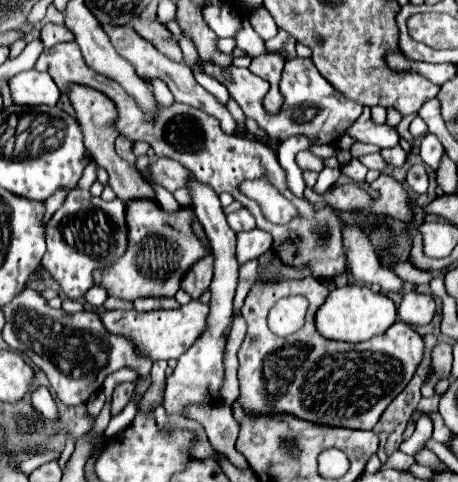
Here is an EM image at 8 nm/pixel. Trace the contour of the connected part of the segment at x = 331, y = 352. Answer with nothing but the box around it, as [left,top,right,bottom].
[237,278,423,430]

